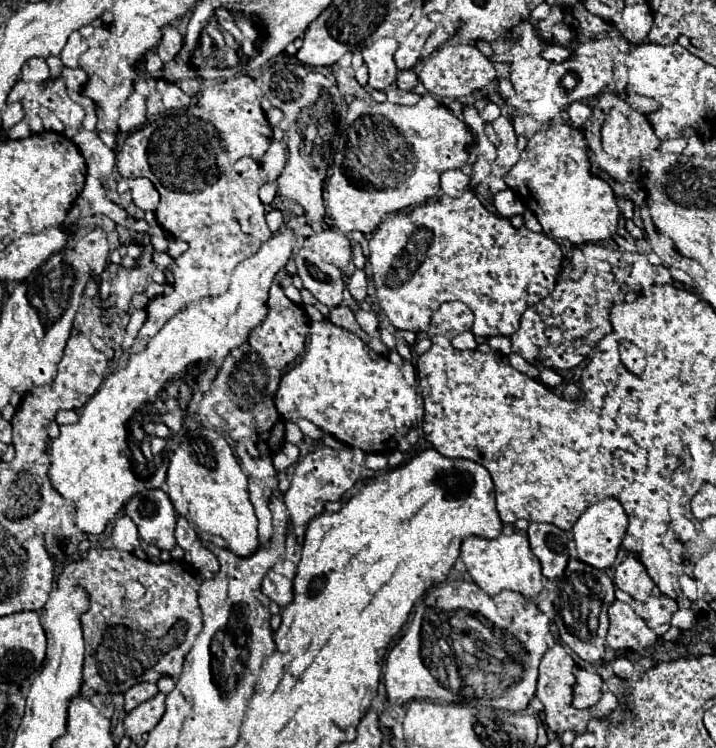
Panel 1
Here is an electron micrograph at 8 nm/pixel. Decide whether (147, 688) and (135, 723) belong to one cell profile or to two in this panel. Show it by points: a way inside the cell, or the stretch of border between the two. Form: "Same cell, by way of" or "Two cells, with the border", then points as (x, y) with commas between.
Two cells, with the border (127, 713), (136, 708), (138, 704), (155, 696), (159, 691)

